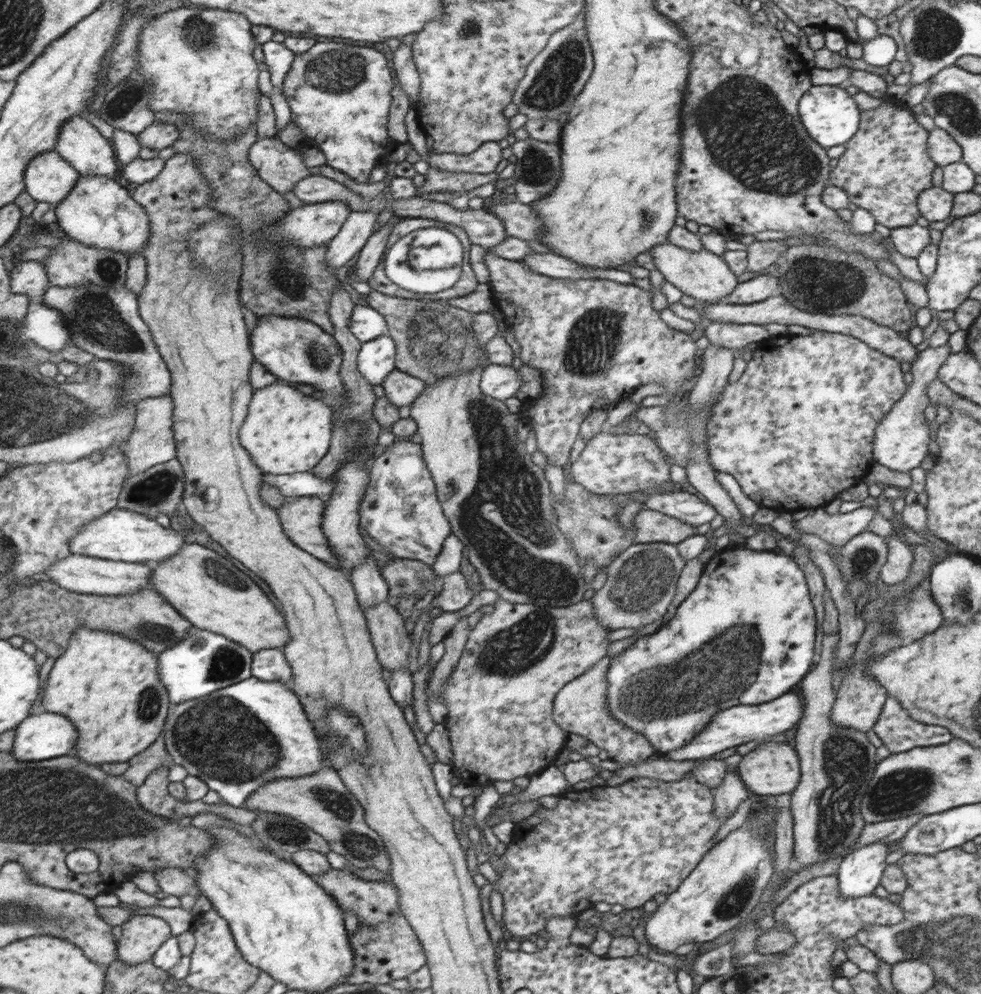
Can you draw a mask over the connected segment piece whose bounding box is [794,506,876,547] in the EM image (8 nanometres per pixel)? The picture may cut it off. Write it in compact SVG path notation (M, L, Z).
M867 506L833 515L827 515L822 507L816 507L794 523L802 533L816 534L827 544L838 547L865 531L875 514L876 511Z

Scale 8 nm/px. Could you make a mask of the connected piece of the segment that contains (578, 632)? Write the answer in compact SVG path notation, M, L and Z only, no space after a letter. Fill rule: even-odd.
M495 600L491 612L483 614L467 635L463 651L455 668L440 690L440 699L445 699L447 714L444 727L452 752L449 764L451 774L460 778L467 786L485 785L495 780L513 780L519 776L529 776L541 768L553 764L557 752L565 742L565 731L552 718L552 700L555 693L570 680L581 676L588 668L600 660L607 659L609 630L596 620L596 614L589 600L560 608L545 608L549 622L553 626L553 642L547 654L537 656L537 644L545 646L543 638L537 638L533 646L533 634L545 636L545 616L537 616L538 606L512 604L505 600Z

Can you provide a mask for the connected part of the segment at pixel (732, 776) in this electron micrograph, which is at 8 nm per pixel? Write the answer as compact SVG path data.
M732 769L729 774L724 774L724 780L711 790L715 799L716 818L727 819L737 810L737 806L747 798L747 790L741 779Z

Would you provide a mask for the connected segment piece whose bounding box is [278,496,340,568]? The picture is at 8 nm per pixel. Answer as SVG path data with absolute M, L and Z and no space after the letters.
M301 496L288 500L278 508L284 531L297 546L307 550L330 567L338 568L340 558L324 531L326 500L317 496Z

